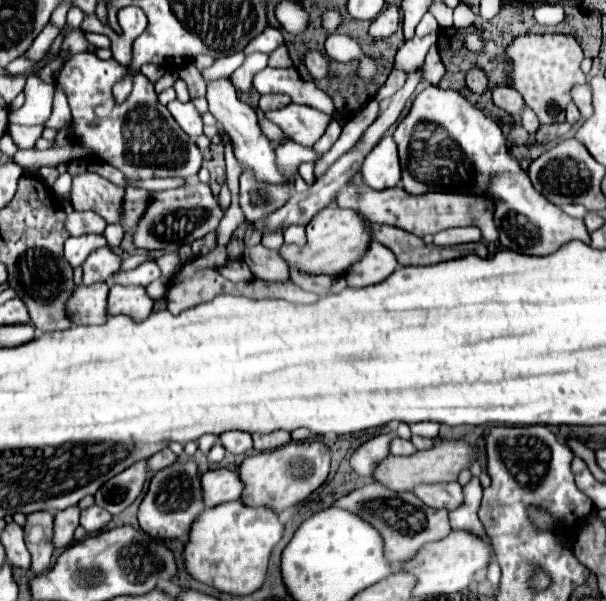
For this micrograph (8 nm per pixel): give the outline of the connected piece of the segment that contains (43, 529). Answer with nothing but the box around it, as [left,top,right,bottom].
[25,512,53,574]

